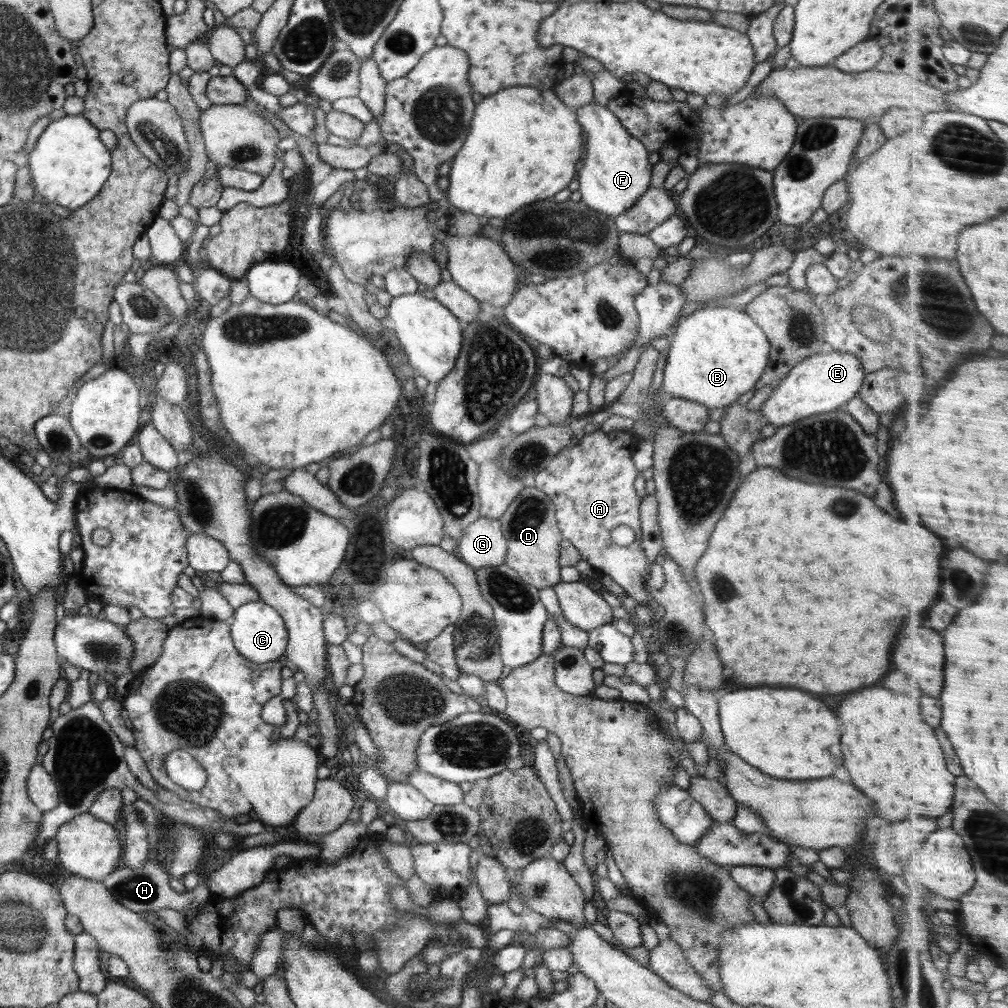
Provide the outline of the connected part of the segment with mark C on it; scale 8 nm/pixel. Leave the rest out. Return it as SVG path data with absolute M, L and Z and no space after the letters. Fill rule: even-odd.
M250 601L233 610L233 619L230 622L231 637L236 650L252 663L264 664L284 658L287 641L287 629L282 618L274 608L264 601Z

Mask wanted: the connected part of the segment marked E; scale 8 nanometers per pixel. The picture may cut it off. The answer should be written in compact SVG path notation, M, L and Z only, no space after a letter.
M831 350L829 353L817 353L806 357L788 372L788 376L773 389L772 395L762 405L760 411L764 416L764 423L770 423L772 426L786 426L786 424L796 422L801 418L841 410L848 401L857 396L865 381L865 375L862 363L853 354L847 352Z

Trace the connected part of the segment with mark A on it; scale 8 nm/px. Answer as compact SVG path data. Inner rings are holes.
M596 430L586 433L582 440L570 449L564 449L558 453L544 470L534 475L534 487L546 493L555 504L556 520L562 535L562 539L568 540L578 550L582 561L586 561L597 574L614 580L624 590L624 593L631 596L636 603L646 606L654 606L651 595L653 591L645 586L645 581L650 578L648 574L648 560L640 548L641 520L640 503L634 480L640 474L634 466L633 454L639 446L639 437L634 436L626 430L612 430L605 433ZM620 525L630 526L636 532L636 540L630 546L618 546L612 542L612 529Z

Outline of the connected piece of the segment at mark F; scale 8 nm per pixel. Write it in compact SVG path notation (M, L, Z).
M594 98L586 107L574 110L578 124L582 128L583 143L586 148L584 165L578 174L581 201L590 209L606 217L615 218L634 204L650 188L653 166L648 161L649 150L622 127L618 117L607 107L600 106Z

